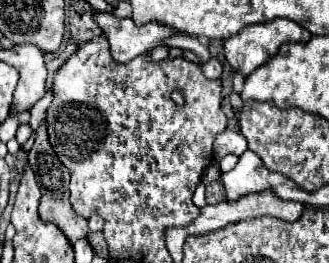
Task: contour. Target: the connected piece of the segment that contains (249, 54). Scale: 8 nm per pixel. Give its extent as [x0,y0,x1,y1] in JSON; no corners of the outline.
[223,18,313,76]

